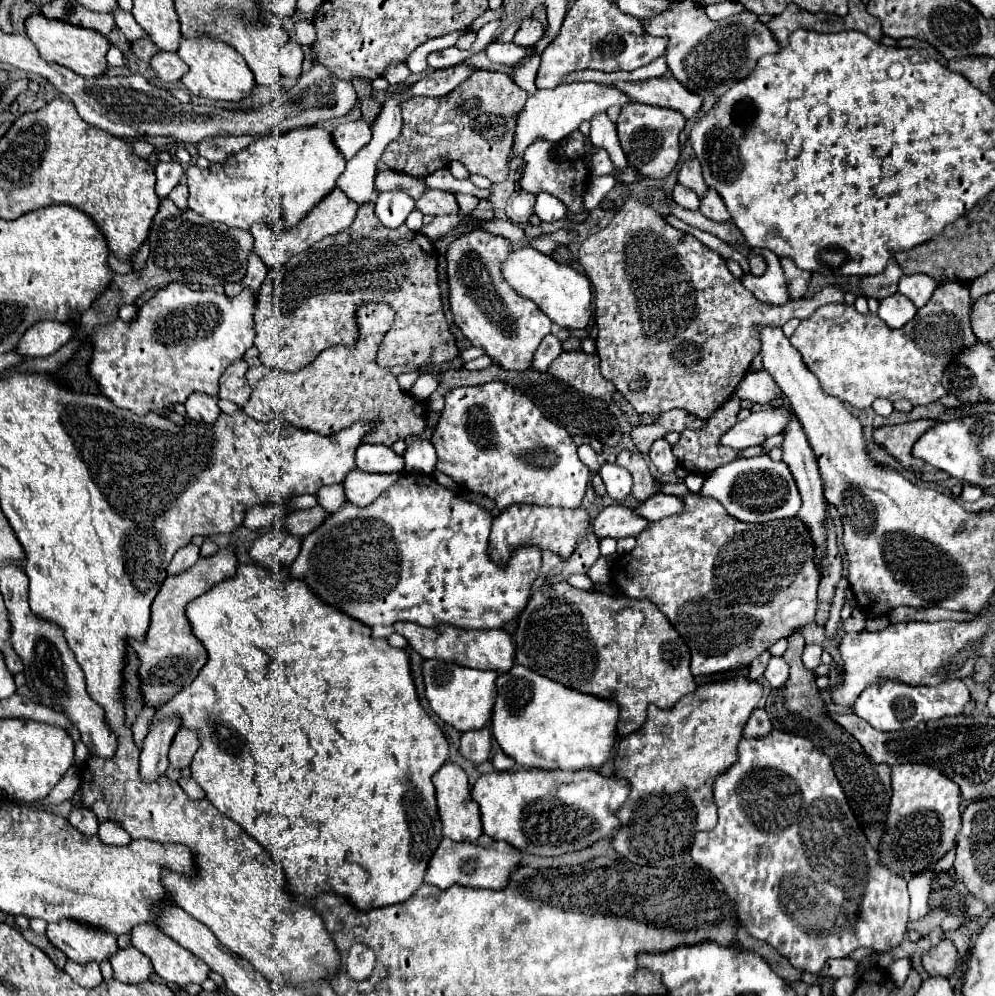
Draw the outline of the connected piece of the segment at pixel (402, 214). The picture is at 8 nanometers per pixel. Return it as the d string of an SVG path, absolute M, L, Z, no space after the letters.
M403 191L379 193L375 201L375 215L389 229L401 227L413 209L415 209L415 201Z

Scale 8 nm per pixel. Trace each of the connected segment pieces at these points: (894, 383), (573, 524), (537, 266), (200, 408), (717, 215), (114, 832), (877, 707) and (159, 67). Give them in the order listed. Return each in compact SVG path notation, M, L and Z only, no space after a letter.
M957 281L941 283L929 303L917 311L917 315L901 329L891 329L881 321L877 315L861 315L853 305L845 303L829 303L819 307L811 317L803 319L795 333L791 335L791 345L797 347L797 351L803 357L803 363L809 367L809 371L821 381L821 387L841 399L843 403L851 403L857 409L871 407L871 403L879 397L897 401L897 399L909 399L913 405L927 405L933 401L939 401L947 391L943 391L941 377L943 369L949 365L949 361L967 345L975 343L975 335L971 331L969 323L971 313L971 301L969 291Z
M517 503L501 511L493 519L493 527L489 535L489 555L491 561L507 565L509 557L513 555L513 549L519 549L521 545L537 545L541 551L551 551L561 559L567 559L573 555L577 541L587 535L589 525L591 525L589 515L581 507L563 509L563 507L535 507L535 505Z
M533 247L515 249L501 265L507 283L525 299L531 299L555 325L565 329L585 329L591 319L591 285L589 279L569 265L557 263L553 257Z
M193 393L185 407L187 407L187 417L193 423L203 423L207 427L213 427L217 417L219 417L219 407L217 407L217 399L219 397L211 397L211 395L201 395L201 393Z
M713 189L707 191L707 195L701 199L701 209L699 209L705 217L717 221L717 223L723 223L723 221L731 221L727 209L725 209L725 203L721 201L721 197L717 197L717 193Z
M101 823L99 825L99 831L97 831L97 837L103 841L103 843L109 843L109 845L127 845L131 841L129 833L125 833L119 825L115 823Z
M961 679L943 681L935 687L909 687L897 681L881 681L879 685L867 687L857 699L853 711L869 721L875 729L897 731L905 727L915 727L919 721L939 719L945 715L961 715L965 703L969 701L969 689Z
M159 51L151 57L149 61L151 69L155 71L155 75L161 79L161 81L167 81L167 83L177 83L181 81L181 77L185 75L187 71L187 65L177 57L177 53L165 53L165 51Z

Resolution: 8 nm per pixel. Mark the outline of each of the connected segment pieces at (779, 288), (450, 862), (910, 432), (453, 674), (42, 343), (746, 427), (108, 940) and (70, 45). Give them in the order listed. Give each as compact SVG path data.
M753 247L753 253L761 255L767 261L767 273L761 277L755 277L753 273L743 273L741 283L761 301L771 303L771 305L783 305L789 301L787 285L785 285L785 275L779 265L779 257L773 251Z
M481 835L475 843L457 843L445 837L437 847L433 859L429 861L425 881L439 889L449 889L451 885L475 889L503 889L505 883L509 883L511 873L519 867L521 853L517 853L511 845L505 845L505 841L495 841L491 837Z
M921 419L921 421L911 421L911 423L881 427L881 429L875 429L873 441L877 445L885 447L887 453L893 455L907 471L919 473L925 467L925 463L921 459L913 459L911 447L917 441L917 437L921 437L933 425L937 425L937 421Z
M425 659L421 663L421 673L423 673L423 683L425 683L425 697L429 701L429 707L433 713L453 725L457 731L465 733L471 729L483 729L489 725L491 719L491 709L495 701L495 671L487 669L469 669L461 667L455 663L439 661L439 659Z
M37 321L19 339L15 353L23 357L47 357L59 347L69 343L73 329L69 323L59 321Z
M769 407L759 413L751 413L743 421L737 421L727 433L723 433L719 443L731 449L747 449L751 445L761 445L767 437L781 433L787 421L789 413Z
M81 921L47 923L47 939L75 963L101 963L119 949L113 933L89 929L89 925L81 925Z
M41 13L29 15L25 19L25 29L27 29L27 37L33 41L33 45L37 47L39 55L45 61L53 61L57 65L69 67L71 71L77 71L81 77L97 77L107 71L107 59L105 59L109 51L107 37L93 33L85 27L73 27L65 21L43 17Z

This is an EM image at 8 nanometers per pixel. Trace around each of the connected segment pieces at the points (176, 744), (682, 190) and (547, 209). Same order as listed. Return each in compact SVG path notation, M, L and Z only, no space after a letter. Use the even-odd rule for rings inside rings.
M179 729L171 743L171 749L169 749L171 765L177 769L189 767L195 751L199 749L199 743L201 741L199 741L197 733L193 733L193 729Z
M675 185L675 189L673 189L673 201L679 205L679 207L683 207L683 209L689 209L689 211L697 211L699 209L699 197L697 197L697 193L693 193L691 189L687 189L687 187L683 187L683 185Z
M539 193L537 195L537 203L535 203L535 215L541 219L541 221L559 221L559 219L565 219L565 205L549 195L549 193Z

